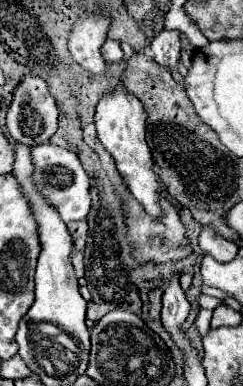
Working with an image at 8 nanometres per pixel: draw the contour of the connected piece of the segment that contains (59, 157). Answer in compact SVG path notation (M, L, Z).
M44 143L44 145L32 147L32 159L34 159L36 187L58 209L60 217L64 219L64 223L86 219L86 215L90 211L90 193L88 193L90 177L82 169L78 155L68 151L68 149L64 149L64 147L58 147L58 145L52 145L52 143Z

